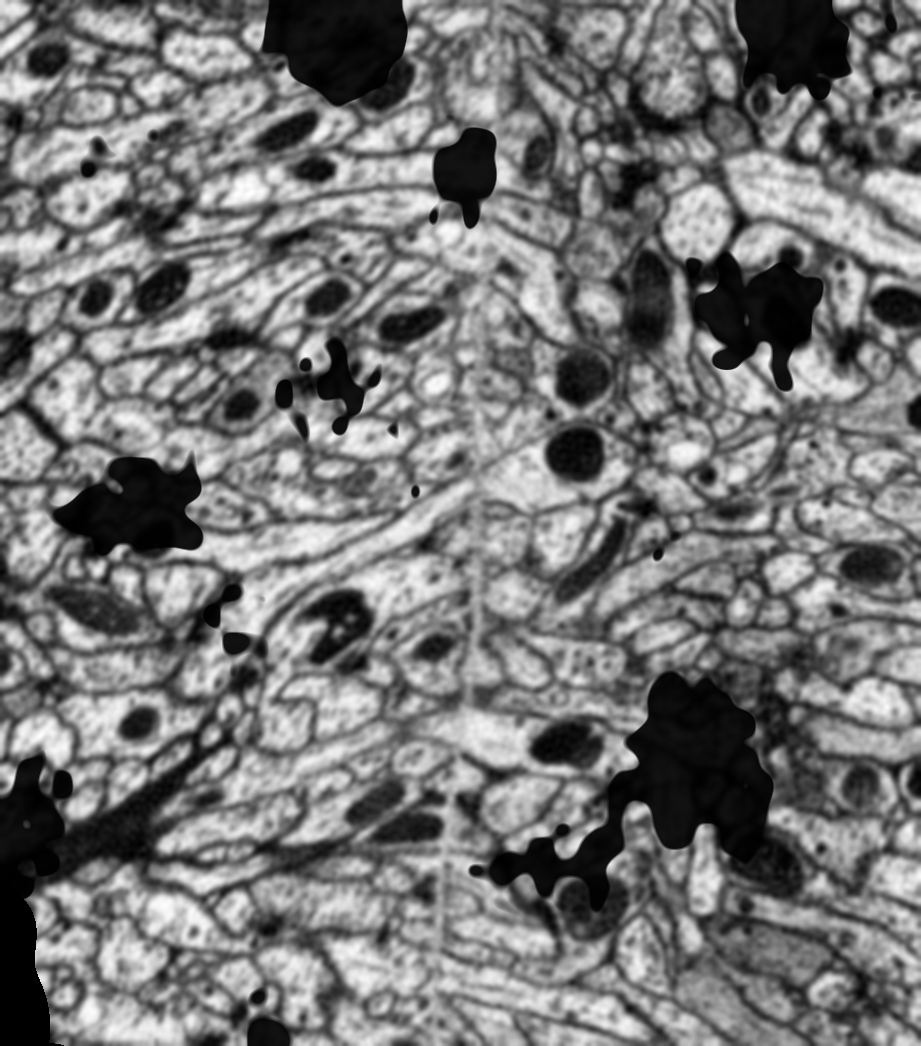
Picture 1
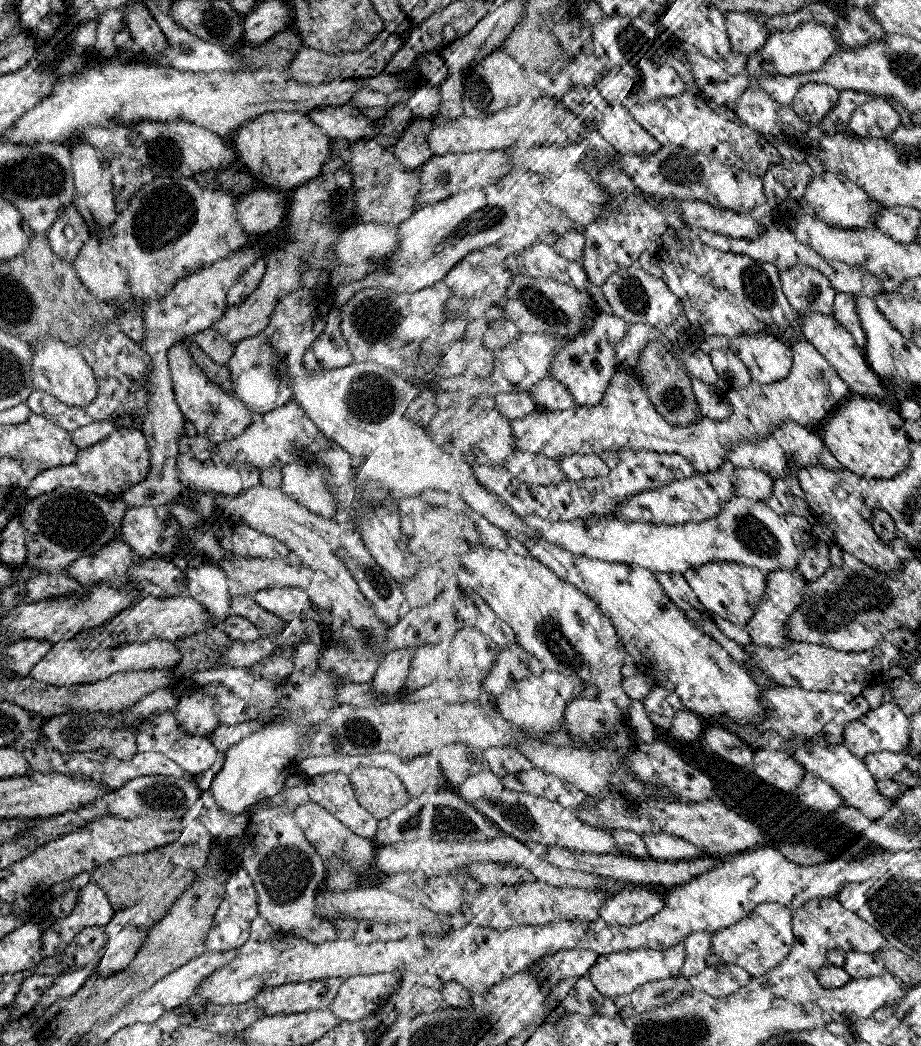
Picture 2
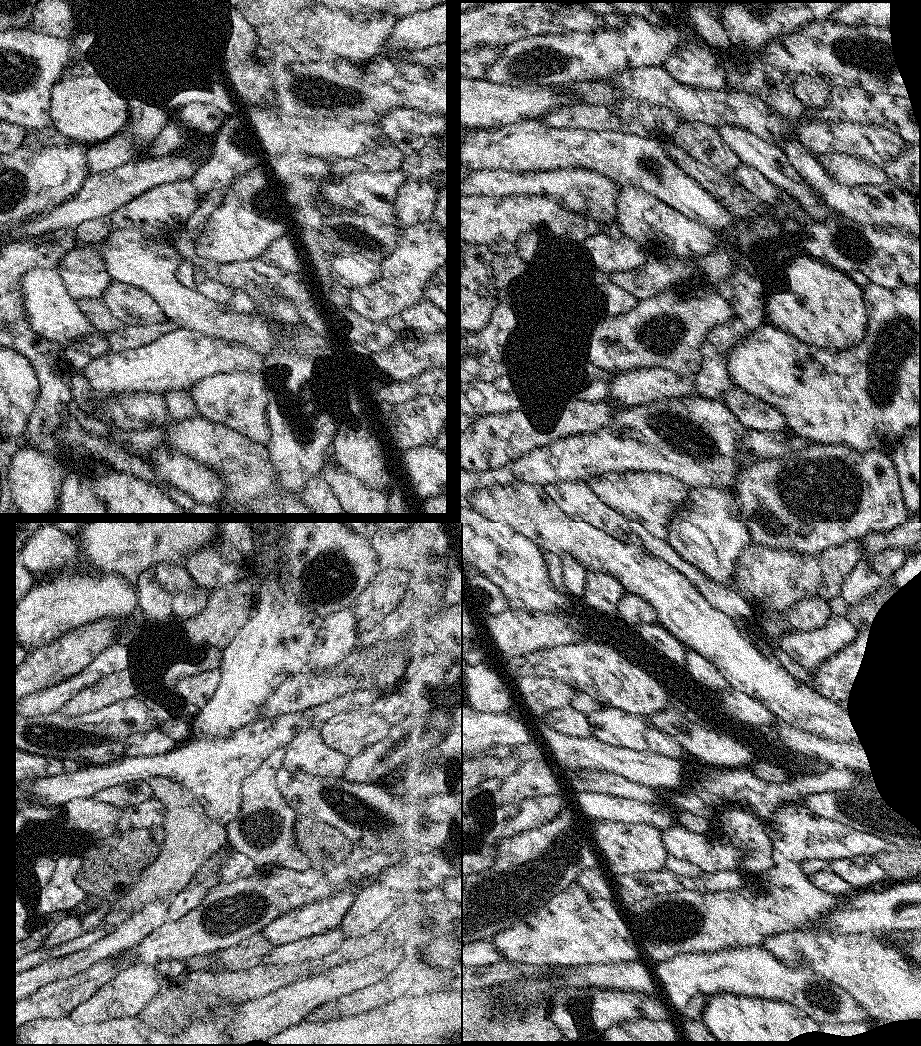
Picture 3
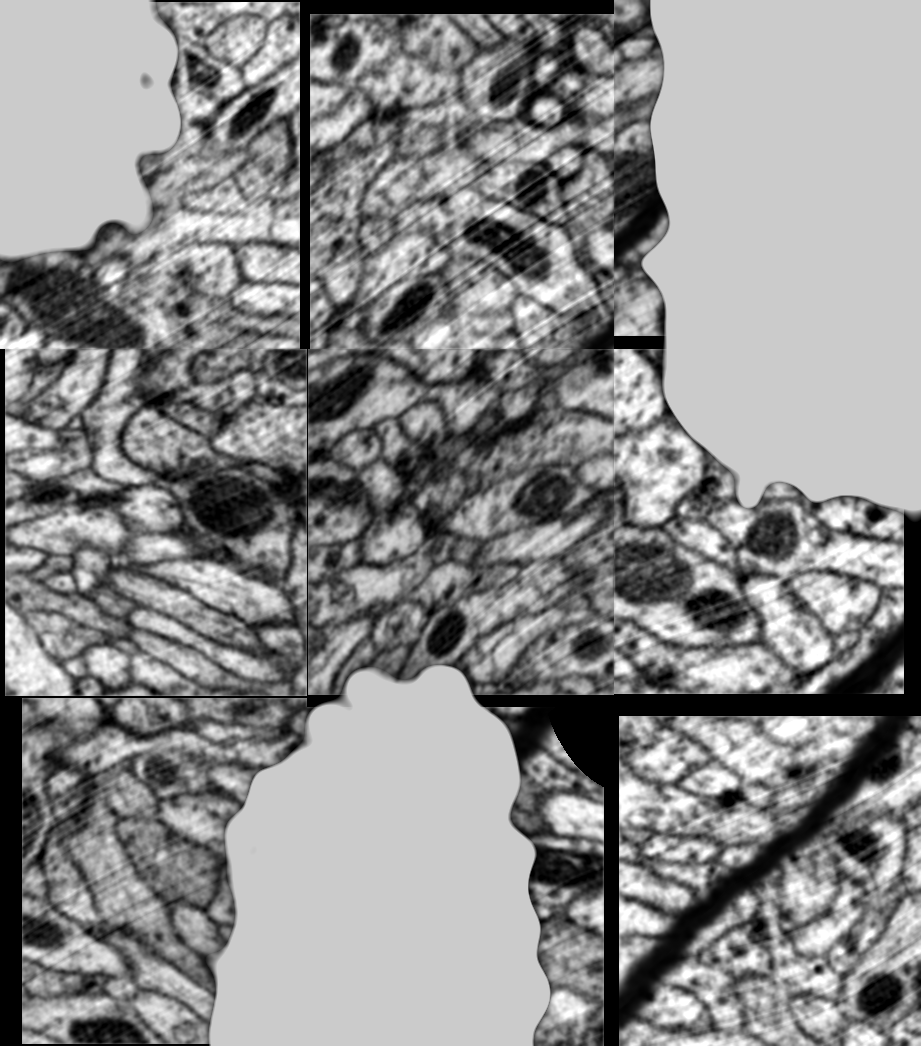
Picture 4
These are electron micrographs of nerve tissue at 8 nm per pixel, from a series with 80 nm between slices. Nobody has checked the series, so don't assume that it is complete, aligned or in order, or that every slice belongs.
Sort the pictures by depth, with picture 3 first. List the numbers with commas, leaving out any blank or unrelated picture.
3, 4, 2, 1

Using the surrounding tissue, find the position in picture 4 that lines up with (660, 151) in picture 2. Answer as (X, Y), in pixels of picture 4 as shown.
(578, 476)

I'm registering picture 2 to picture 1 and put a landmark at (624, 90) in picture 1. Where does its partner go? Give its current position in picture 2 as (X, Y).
(399, 37)

